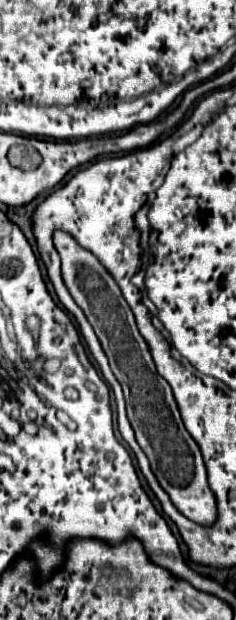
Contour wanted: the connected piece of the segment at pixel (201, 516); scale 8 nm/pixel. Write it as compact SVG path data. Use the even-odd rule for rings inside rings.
M56 231L54 247L58 249L62 259L64 283L74 301L84 311L90 325L94 327L102 349L110 359L112 371L124 389L128 419L136 433L138 445L142 447L152 465L152 473L156 475L156 479L160 481L160 485L170 495L172 503L180 509L182 515L196 523L210 525L212 519L216 519L216 499L206 481L202 453L182 423L170 385L156 371L150 349L136 327L132 309L122 297L120 287L112 279L112 275L100 265L100 261L90 251L82 249L68 233Z

